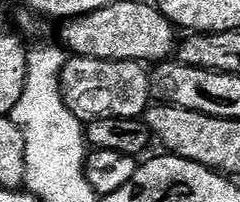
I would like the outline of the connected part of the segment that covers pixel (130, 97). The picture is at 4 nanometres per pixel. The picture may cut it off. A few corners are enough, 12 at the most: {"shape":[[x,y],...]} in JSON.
{"shape":[[71,57],[64,104],[84,124],[142,118],[140,62]]}

